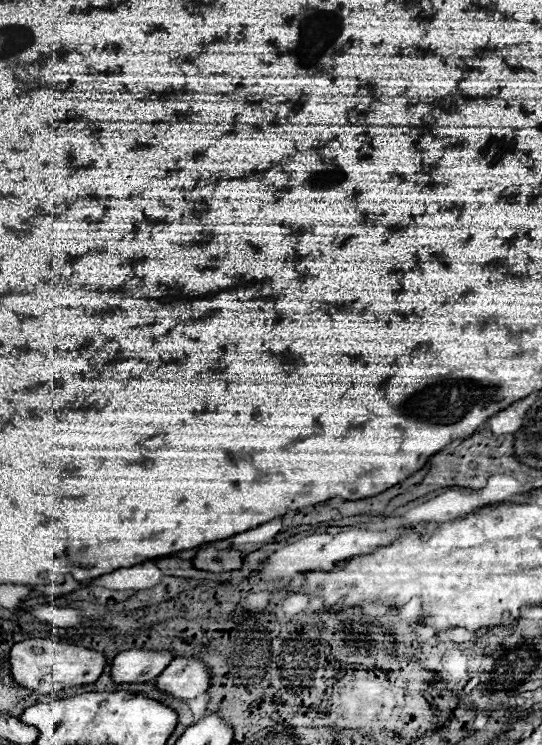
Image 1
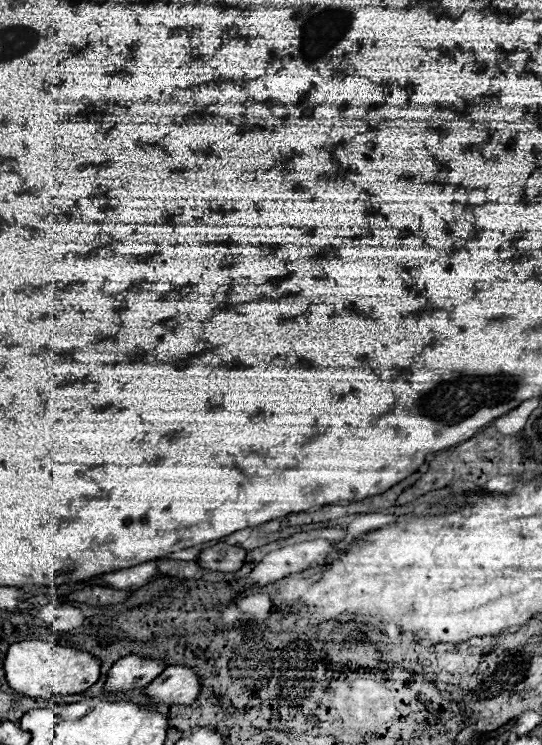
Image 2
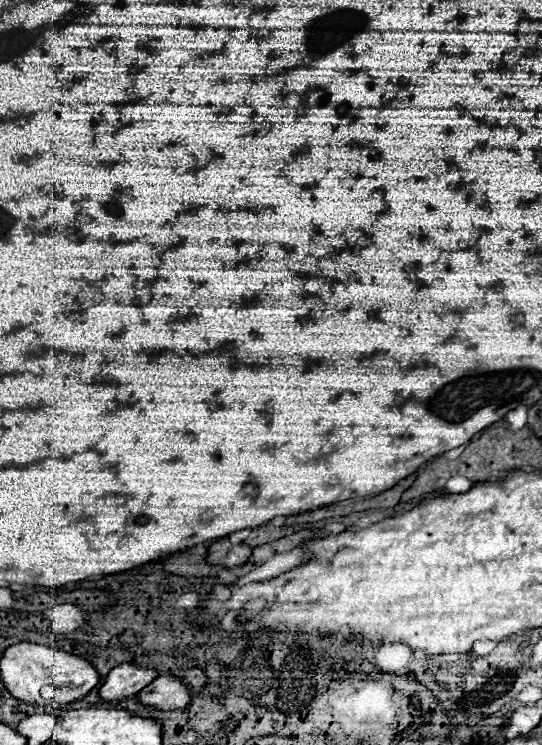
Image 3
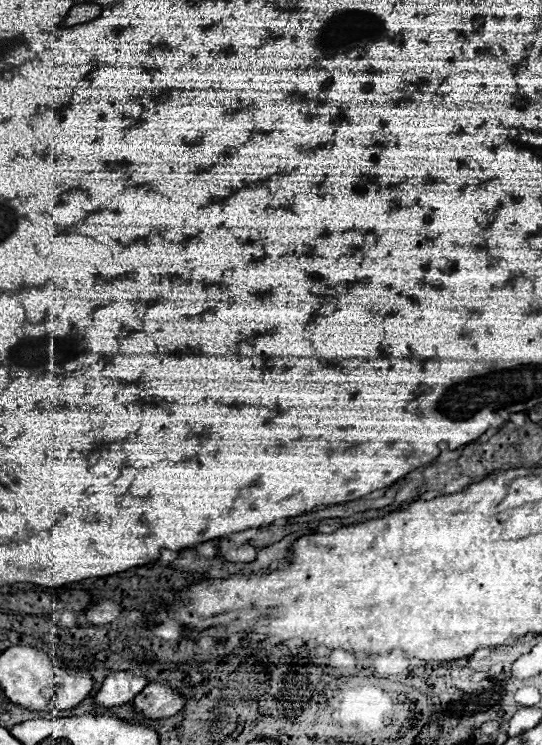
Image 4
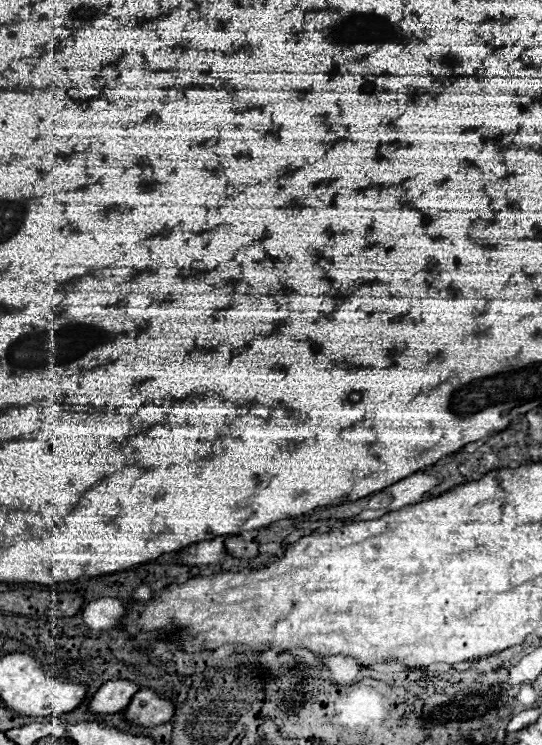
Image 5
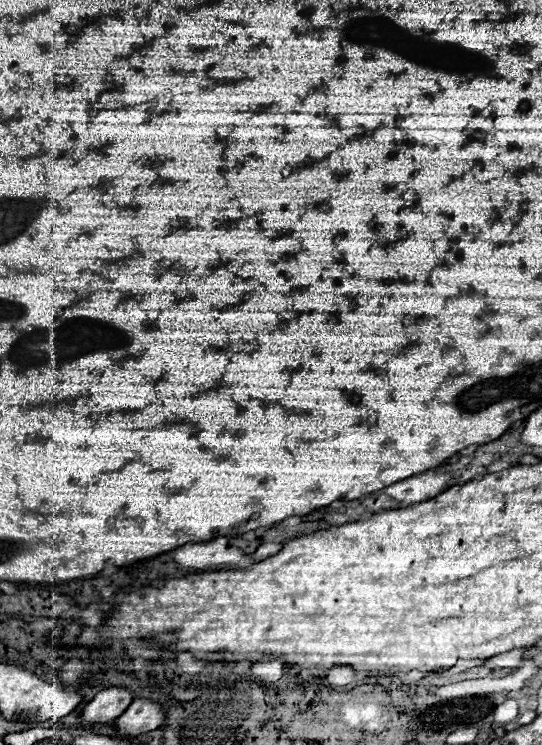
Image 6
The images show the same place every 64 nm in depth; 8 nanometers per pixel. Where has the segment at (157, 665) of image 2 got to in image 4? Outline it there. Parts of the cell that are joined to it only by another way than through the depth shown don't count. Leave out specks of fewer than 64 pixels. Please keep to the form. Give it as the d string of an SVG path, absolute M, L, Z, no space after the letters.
M118 670L104 678L98 694L96 694L96 706L102 708L114 708L120 704L130 702L144 686L148 684L146 676L138 676L130 670Z

